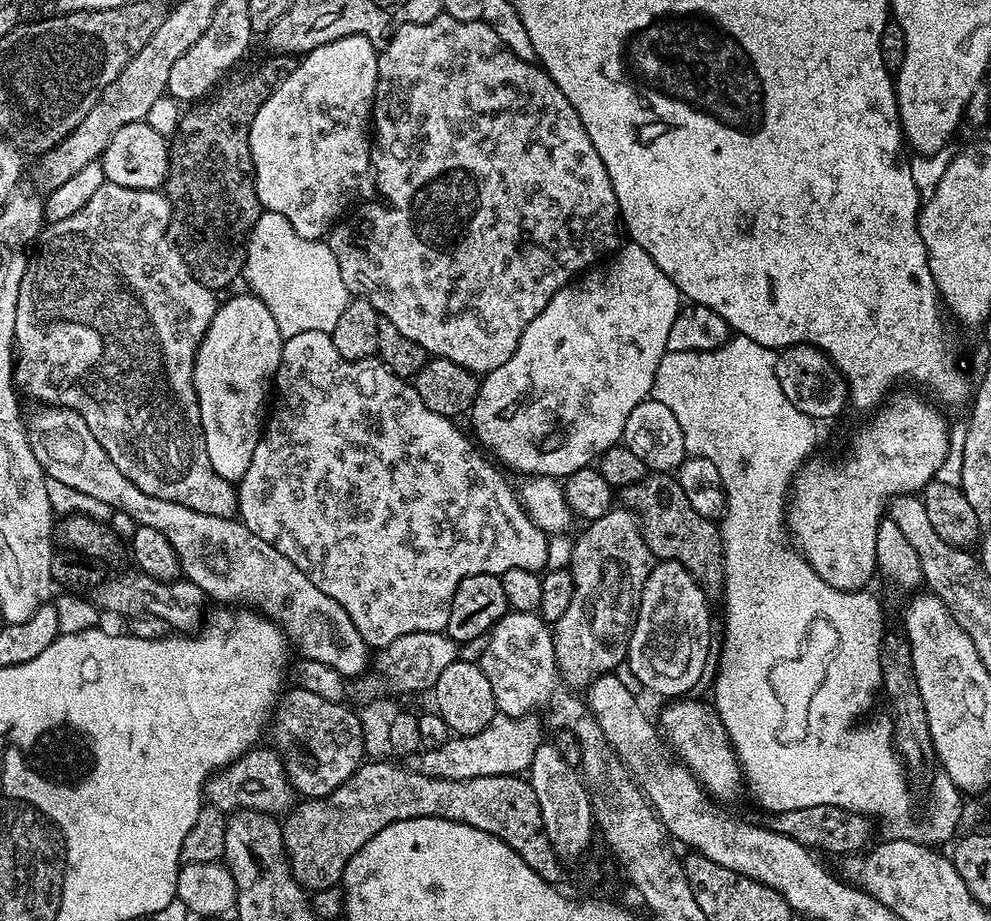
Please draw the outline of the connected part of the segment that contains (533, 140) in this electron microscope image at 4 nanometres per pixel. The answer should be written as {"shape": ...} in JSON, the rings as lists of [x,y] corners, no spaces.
{"shape":[[[447,14],[438,15],[430,22],[404,24],[396,29],[391,38],[383,45],[382,51],[379,53],[379,58],[376,98],[372,101],[372,118],[370,124],[374,129],[374,143],[372,145],[374,188],[378,196],[380,192],[380,196],[384,200],[378,201],[377,204],[364,202],[364,205],[362,205],[363,203],[361,203],[351,215],[341,219],[333,227],[330,235],[327,237],[326,243],[332,249],[334,258],[342,270],[342,282],[346,282],[349,293],[353,297],[361,300],[368,300],[377,309],[380,316],[394,326],[398,326],[398,330],[403,336],[410,338],[410,342],[418,342],[418,346],[422,346],[432,356],[441,356],[450,362],[458,362],[458,366],[469,368],[471,372],[477,374],[493,372],[494,370],[498,370],[498,366],[502,366],[502,362],[506,362],[512,357],[514,350],[518,346],[518,342],[522,338],[522,334],[526,330],[526,326],[530,326],[530,322],[534,322],[534,318],[538,318],[538,314],[542,314],[542,310],[548,305],[550,298],[554,298],[554,294],[558,289],[563,284],[568,283],[577,274],[591,269],[597,261],[607,257],[617,247],[616,231],[621,231],[622,221],[620,219],[618,198],[614,194],[614,186],[610,182],[610,174],[606,174],[606,166],[602,162],[602,158],[598,158],[598,150],[594,150],[594,142],[590,142],[590,134],[586,134],[586,126],[582,126],[582,118],[578,118],[578,114],[574,110],[574,106],[570,106],[566,94],[562,94],[562,90],[558,90],[558,86],[548,77],[547,72],[544,71],[539,63],[531,60],[523,60],[522,58],[518,58],[518,54],[511,52],[502,42],[502,38],[496,33],[495,28],[491,24],[483,24],[481,20],[459,20]]]}

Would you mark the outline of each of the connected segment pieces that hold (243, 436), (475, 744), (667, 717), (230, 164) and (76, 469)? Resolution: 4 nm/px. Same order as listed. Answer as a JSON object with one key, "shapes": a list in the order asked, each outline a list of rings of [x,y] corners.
{"shapes":[[[[245,294],[232,296],[217,307],[200,349],[196,352],[192,385],[196,387],[196,397],[200,403],[200,425],[204,431],[207,453],[211,456],[211,465],[227,480],[239,482],[244,479],[246,470],[250,470],[250,458],[254,458],[254,450],[266,427],[266,413],[274,392],[276,371],[282,362],[285,339],[278,330],[278,322],[274,322],[274,314],[270,314],[270,310],[266,310],[256,296]]],[[[497,714],[478,734],[453,735],[440,748],[424,748],[415,757],[417,772],[434,778],[469,780],[487,776],[515,776],[531,768],[538,746],[542,743],[540,724],[535,715],[505,716]]],[[[680,698],[672,704],[658,719],[659,727],[666,737],[667,743],[676,747],[675,755],[682,764],[703,785],[708,796],[717,801],[725,802],[739,794],[746,788],[744,769],[740,766],[740,759],[732,748],[732,740],[728,737],[726,726],[720,720],[719,711],[700,700],[688,700],[692,698]]],[[[272,54],[269,57],[253,72],[248,72],[237,80],[229,79],[221,83],[211,98],[189,107],[192,109],[181,118],[176,137],[171,137],[170,140],[166,195],[172,204],[174,228],[175,231],[180,231],[179,243],[182,245],[186,266],[194,274],[194,278],[202,282],[202,286],[213,290],[228,288],[235,280],[241,279],[248,235],[252,232],[252,220],[256,220],[256,201],[259,198],[248,141],[254,114],[258,114],[262,102],[266,102],[266,98],[276,87],[278,77],[290,75],[298,63],[297,57],[292,54]]],[[[44,406],[41,412],[30,416],[31,441],[39,453],[41,461],[46,465],[46,472],[60,486],[72,487],[83,494],[106,502],[117,513],[125,512],[137,525],[154,526],[154,530],[162,530],[166,526],[168,516],[174,512],[188,512],[190,506],[182,506],[178,502],[170,502],[166,498],[158,498],[138,490],[126,474],[110,458],[104,449],[104,440],[98,435],[97,429],[88,425],[83,411],[72,406]]]]}

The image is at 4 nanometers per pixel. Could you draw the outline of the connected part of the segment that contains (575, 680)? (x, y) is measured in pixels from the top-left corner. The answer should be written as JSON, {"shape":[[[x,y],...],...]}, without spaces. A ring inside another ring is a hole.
{"shape":[[[614,506],[585,528],[588,529],[572,548],[570,571],[574,578],[574,598],[566,606],[566,614],[555,621],[552,633],[556,665],[563,679],[573,689],[581,690],[587,689],[597,676],[615,673],[619,664],[621,667],[627,661],[642,590],[654,563],[650,546],[644,541],[642,525],[627,508]]]}

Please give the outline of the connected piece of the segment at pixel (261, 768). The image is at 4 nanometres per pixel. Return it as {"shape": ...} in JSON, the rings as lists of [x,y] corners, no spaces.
{"shape":[[[257,746],[250,749],[249,752],[237,758],[234,763],[221,768],[215,776],[208,779],[206,796],[210,801],[211,807],[219,808],[225,814],[238,812],[241,808],[258,810],[259,812],[271,812],[273,814],[284,814],[293,807],[294,801],[292,801],[292,796],[294,797],[294,789],[291,781],[288,780],[283,755],[275,747],[264,747]]]}

